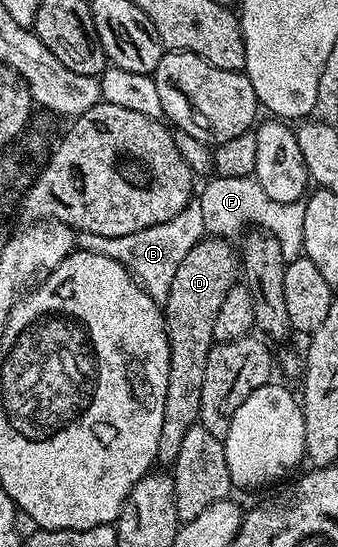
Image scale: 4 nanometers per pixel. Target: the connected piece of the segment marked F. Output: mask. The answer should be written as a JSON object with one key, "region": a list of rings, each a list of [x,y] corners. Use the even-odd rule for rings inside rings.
{"region":[[[213,176],[203,183],[204,190],[199,190],[198,200],[202,207],[202,223],[211,236],[221,239],[239,238],[249,227],[264,229],[282,245],[285,259],[301,256],[304,240],[302,223],[306,223],[304,201],[294,203],[274,203],[266,191],[257,183],[255,176],[221,177]],[[248,225],[248,226],[247,226]]]}

